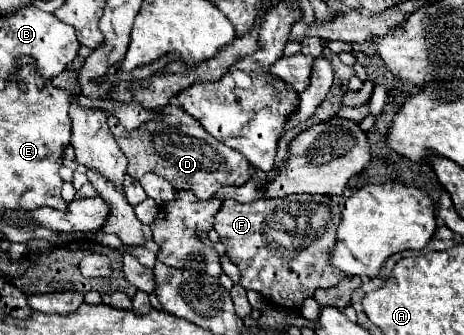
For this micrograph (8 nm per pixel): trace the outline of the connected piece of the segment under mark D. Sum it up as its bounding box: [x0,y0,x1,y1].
[108,105,250,199]

